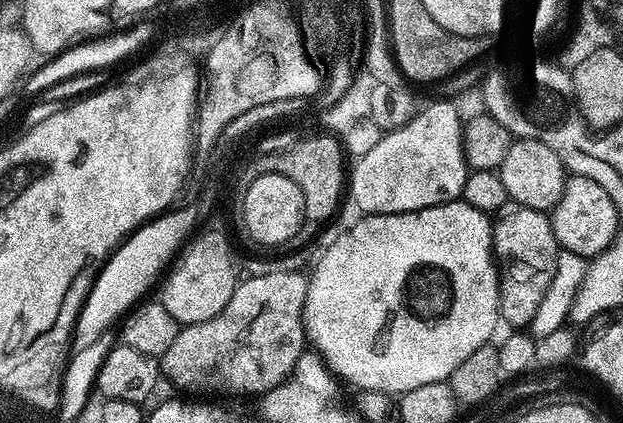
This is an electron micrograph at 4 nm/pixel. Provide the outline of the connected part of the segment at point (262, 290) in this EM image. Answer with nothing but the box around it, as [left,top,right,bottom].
[159,269,309,396]

